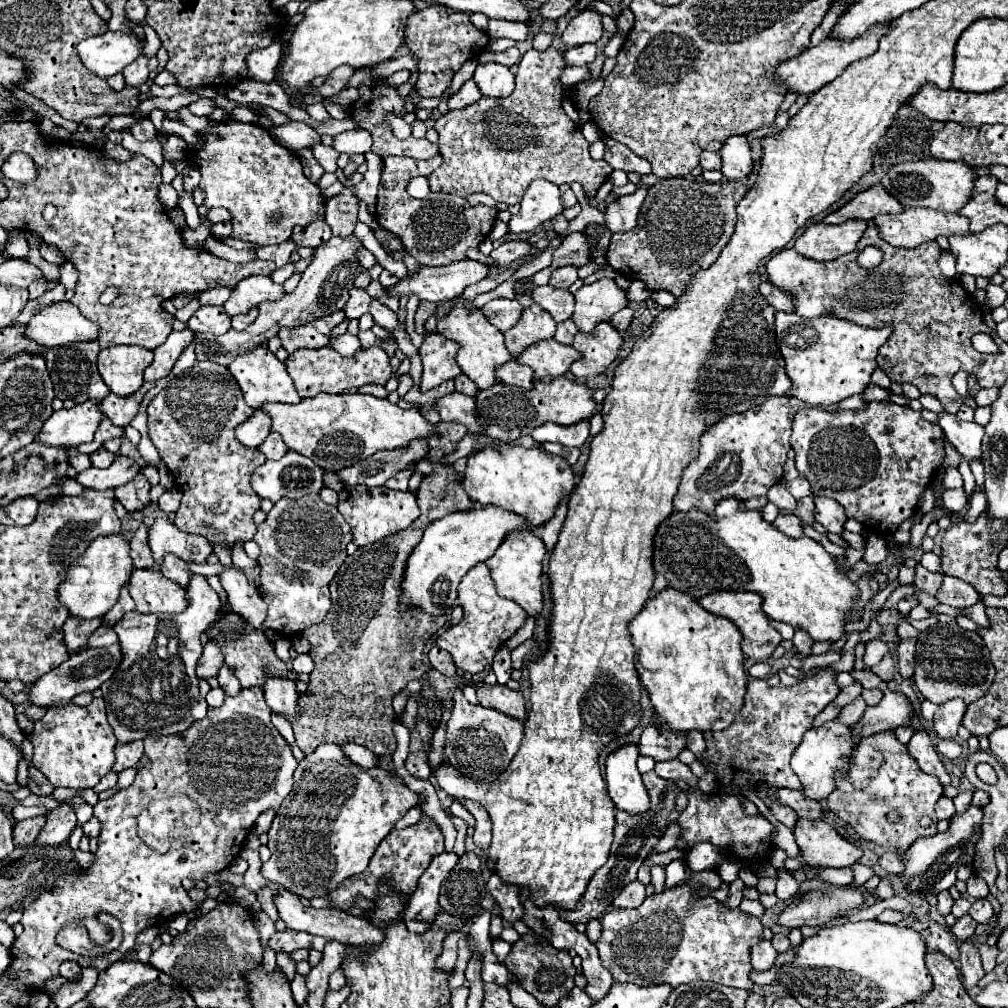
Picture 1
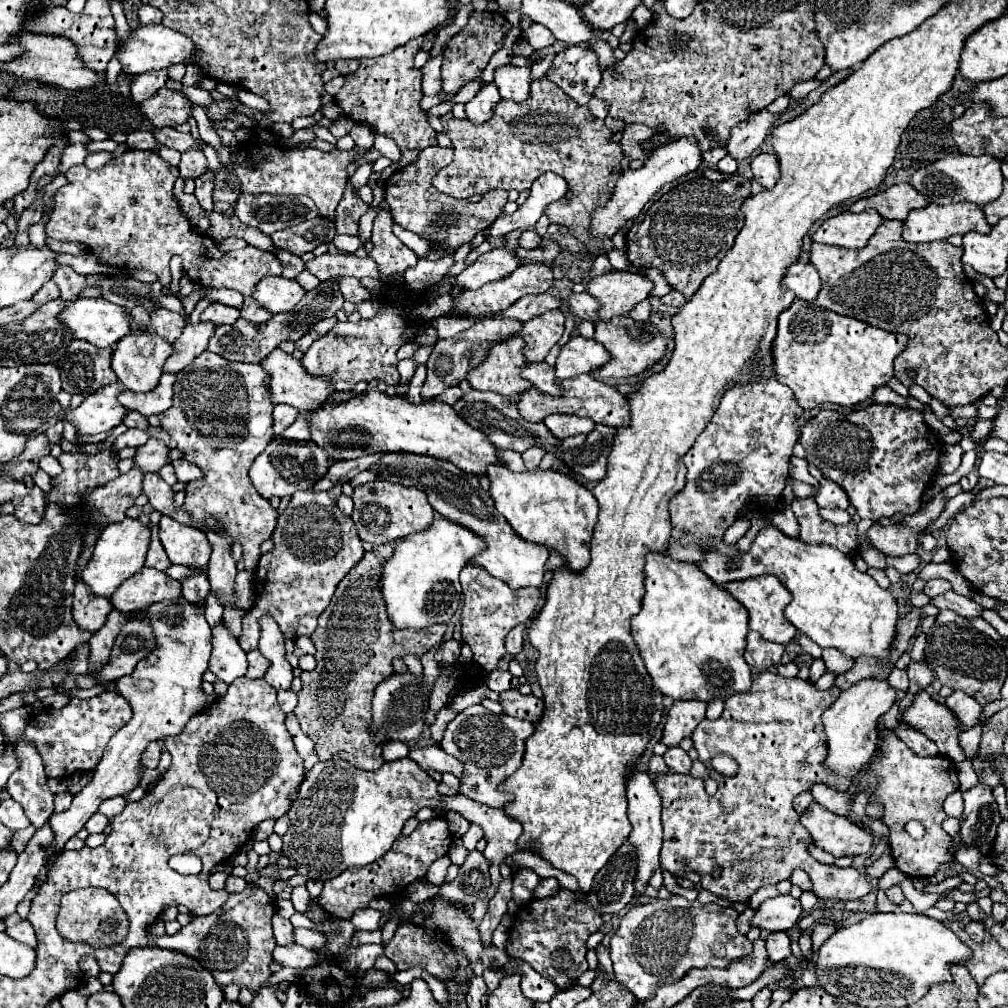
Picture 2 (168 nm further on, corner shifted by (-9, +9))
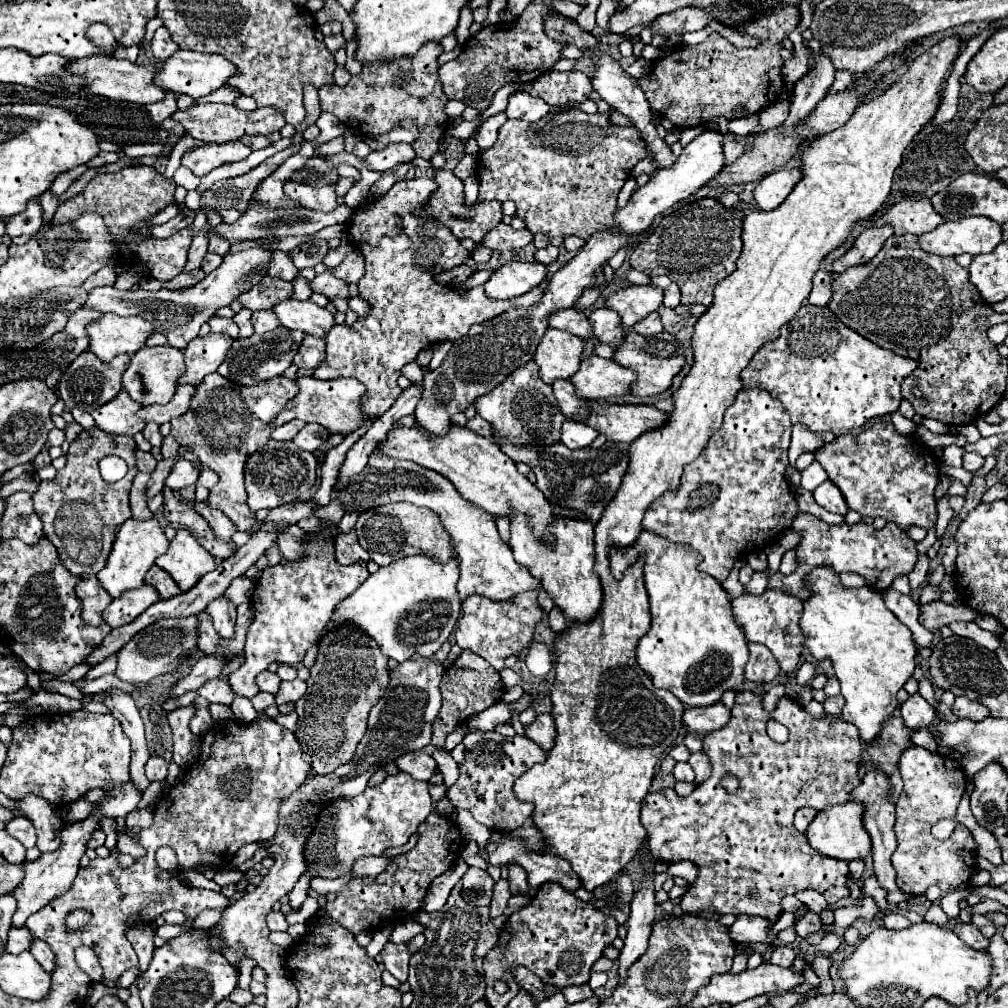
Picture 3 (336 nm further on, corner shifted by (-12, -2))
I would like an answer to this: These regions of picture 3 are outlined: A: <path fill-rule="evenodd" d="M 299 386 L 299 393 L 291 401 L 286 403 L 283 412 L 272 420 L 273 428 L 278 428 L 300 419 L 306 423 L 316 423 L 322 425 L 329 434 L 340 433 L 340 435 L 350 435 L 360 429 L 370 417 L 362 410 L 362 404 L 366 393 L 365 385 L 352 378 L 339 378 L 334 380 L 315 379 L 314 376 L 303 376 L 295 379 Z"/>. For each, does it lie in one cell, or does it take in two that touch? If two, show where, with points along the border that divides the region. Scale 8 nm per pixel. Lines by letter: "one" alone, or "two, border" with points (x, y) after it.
A: one

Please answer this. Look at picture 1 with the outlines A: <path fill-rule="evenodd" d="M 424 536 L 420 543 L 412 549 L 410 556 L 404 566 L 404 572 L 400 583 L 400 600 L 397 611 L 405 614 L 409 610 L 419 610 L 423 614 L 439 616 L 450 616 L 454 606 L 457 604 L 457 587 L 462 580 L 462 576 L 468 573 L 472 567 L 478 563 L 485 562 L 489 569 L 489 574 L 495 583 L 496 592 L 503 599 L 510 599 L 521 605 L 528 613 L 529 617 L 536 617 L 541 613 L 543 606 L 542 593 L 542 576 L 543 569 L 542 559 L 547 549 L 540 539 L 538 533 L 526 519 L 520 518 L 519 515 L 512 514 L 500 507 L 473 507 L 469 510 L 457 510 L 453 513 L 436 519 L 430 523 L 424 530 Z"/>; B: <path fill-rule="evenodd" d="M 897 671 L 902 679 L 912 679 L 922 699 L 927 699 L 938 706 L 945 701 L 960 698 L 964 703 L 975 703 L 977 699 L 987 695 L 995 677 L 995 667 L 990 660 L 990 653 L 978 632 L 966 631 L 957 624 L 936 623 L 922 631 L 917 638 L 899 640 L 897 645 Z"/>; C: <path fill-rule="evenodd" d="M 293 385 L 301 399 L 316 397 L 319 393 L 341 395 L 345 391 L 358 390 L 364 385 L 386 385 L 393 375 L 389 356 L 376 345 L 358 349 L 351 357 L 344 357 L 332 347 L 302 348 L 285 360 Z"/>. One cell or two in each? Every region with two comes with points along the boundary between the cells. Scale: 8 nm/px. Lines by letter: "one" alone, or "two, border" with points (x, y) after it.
A: two, border (534, 531), (527, 529), (510, 531), (486, 562)
B: two, border (917, 638), (914, 646), (913, 679)
C: one

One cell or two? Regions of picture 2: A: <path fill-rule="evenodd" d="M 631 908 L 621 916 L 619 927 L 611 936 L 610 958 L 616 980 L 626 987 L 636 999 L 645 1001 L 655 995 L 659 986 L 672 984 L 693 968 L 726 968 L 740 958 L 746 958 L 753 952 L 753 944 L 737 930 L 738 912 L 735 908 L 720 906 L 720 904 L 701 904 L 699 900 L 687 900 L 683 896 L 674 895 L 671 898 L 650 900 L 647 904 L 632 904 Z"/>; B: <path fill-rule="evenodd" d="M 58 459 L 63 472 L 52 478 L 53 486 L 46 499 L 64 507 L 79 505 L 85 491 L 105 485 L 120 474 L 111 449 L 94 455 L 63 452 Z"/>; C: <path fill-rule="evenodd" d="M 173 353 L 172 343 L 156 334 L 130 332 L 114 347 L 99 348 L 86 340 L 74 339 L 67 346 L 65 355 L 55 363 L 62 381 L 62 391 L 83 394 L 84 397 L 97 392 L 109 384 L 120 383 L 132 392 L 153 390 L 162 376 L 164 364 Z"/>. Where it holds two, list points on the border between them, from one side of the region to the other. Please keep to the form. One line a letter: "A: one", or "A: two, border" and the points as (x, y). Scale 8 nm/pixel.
A: one
B: one
C: two, border (114, 347), (110, 353), (109, 364), (119, 381)

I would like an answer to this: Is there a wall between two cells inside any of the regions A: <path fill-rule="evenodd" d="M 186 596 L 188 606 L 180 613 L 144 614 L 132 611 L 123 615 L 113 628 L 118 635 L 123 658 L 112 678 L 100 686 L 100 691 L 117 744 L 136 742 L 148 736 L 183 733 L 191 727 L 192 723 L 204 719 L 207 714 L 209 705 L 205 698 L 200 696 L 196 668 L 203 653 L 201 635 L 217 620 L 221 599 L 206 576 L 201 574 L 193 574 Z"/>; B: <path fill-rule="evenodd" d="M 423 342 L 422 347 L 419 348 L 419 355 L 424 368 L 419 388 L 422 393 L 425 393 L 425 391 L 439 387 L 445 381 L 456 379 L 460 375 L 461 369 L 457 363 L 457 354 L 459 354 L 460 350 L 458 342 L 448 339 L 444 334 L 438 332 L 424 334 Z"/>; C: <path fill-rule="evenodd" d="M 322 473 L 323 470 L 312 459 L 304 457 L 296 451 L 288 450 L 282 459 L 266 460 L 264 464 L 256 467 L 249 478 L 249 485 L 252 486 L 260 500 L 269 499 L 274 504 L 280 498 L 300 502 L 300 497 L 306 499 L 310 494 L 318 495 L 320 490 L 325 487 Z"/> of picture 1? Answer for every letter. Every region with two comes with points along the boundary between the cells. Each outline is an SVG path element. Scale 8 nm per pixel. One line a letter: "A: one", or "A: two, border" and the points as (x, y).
A: one
B: one
C: one

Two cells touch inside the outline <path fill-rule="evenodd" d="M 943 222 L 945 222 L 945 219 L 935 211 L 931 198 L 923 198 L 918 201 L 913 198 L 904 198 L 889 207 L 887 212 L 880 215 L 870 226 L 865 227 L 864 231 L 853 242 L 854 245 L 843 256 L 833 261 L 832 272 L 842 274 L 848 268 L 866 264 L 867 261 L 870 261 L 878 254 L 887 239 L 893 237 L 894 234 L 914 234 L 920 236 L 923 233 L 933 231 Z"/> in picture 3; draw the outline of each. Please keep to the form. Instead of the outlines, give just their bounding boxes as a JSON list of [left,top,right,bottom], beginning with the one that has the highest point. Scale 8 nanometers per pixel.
[[871,198,945,236],[832,225,893,274]]

